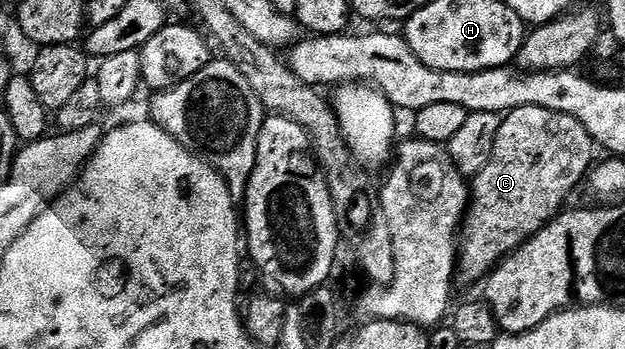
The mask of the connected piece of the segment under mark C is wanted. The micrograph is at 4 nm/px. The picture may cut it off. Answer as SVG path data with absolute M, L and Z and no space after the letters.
M520 107L519 109L511 109L509 113L502 118L502 126L496 135L496 147L492 151L492 159L483 169L478 172L477 177L472 181L472 200L468 206L468 212L464 218L464 236L460 241L460 273L467 277L470 281L481 282L505 258L514 252L522 242L534 236L543 225L547 225L549 221L553 221L559 213L563 212L566 196L577 187L583 184L584 178L591 172L592 162L595 160L594 152L596 146L594 140L590 137L590 132L580 124L574 117L570 117L567 113L557 113L551 109L544 107Z

